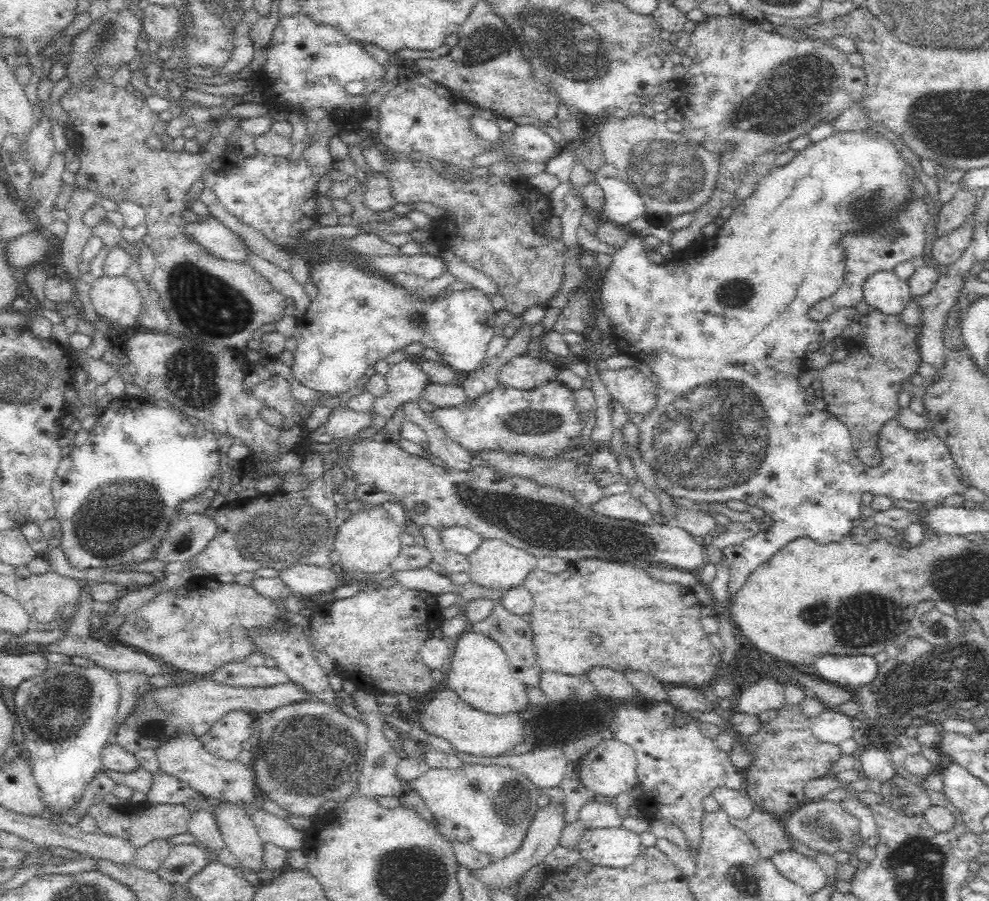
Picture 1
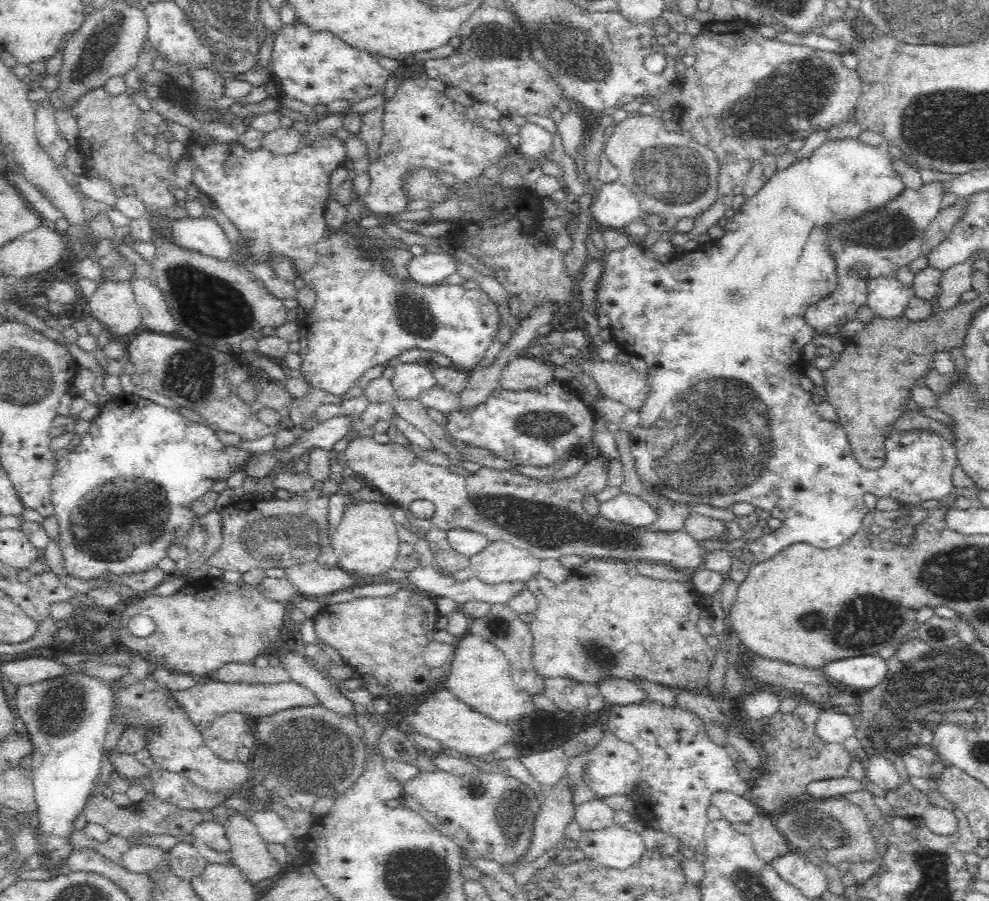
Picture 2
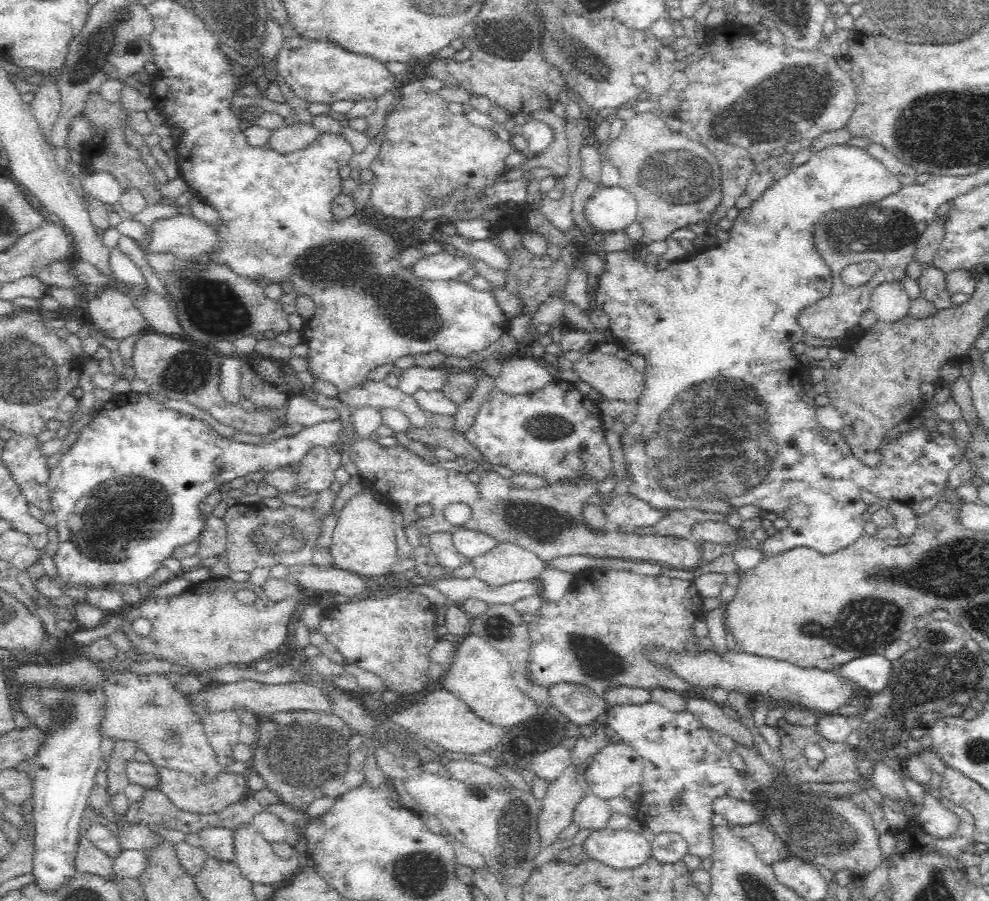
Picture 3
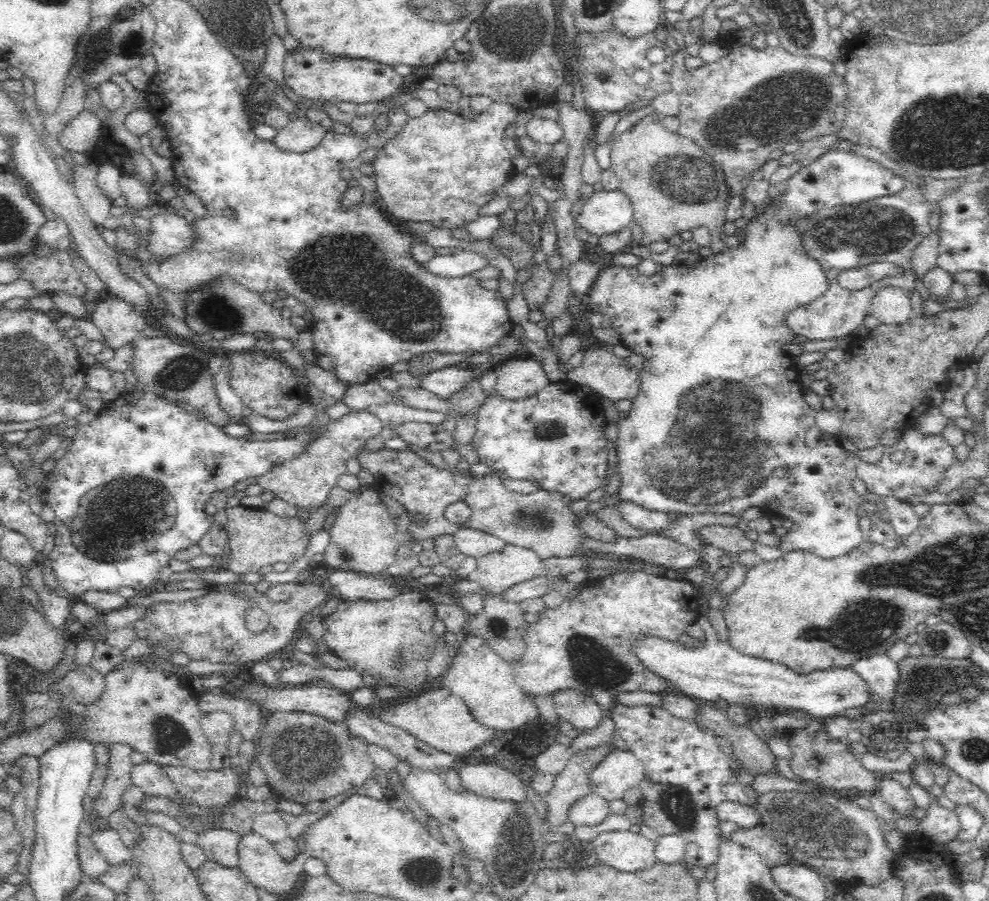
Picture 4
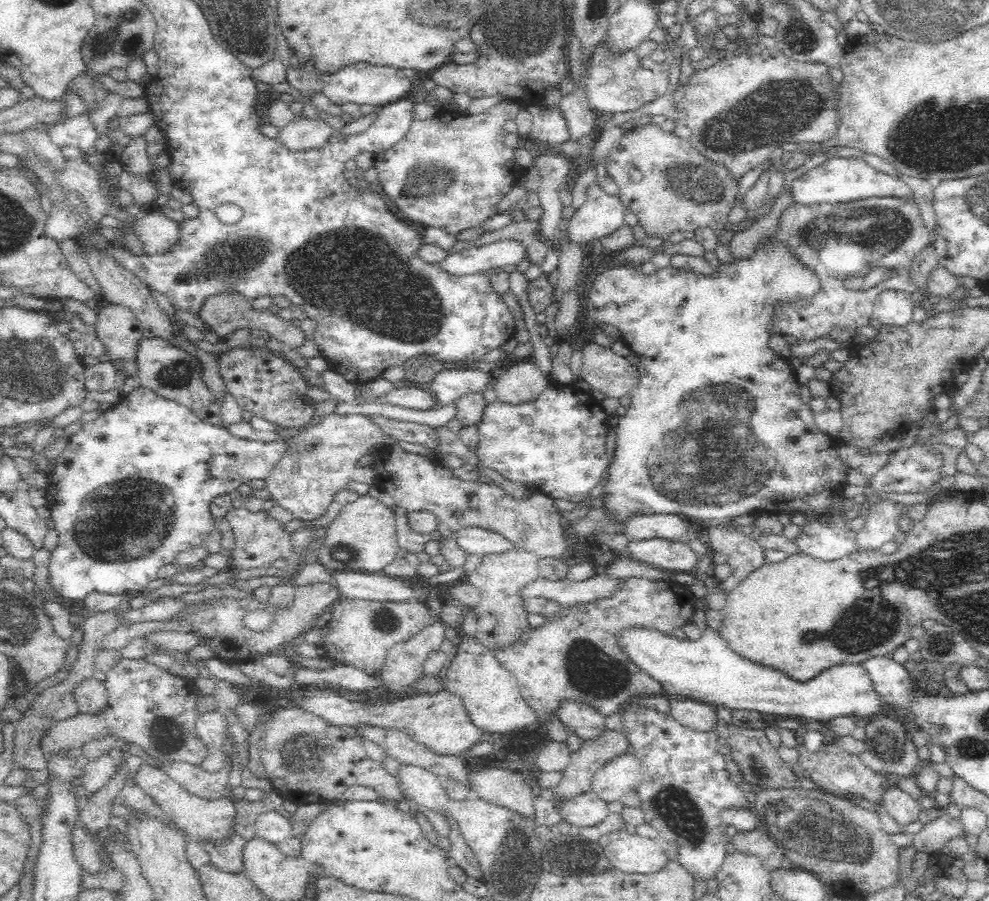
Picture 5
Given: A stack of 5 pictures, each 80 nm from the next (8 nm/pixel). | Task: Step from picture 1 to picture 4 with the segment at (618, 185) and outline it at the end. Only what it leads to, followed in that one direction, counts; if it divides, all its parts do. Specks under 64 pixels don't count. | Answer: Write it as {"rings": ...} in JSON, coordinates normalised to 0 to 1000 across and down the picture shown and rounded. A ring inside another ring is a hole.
{"rings":[[[604,208],[590,223],[579,248],[582,255],[593,260],[616,261],[640,249],[638,226],[627,211],[613,212]]]}

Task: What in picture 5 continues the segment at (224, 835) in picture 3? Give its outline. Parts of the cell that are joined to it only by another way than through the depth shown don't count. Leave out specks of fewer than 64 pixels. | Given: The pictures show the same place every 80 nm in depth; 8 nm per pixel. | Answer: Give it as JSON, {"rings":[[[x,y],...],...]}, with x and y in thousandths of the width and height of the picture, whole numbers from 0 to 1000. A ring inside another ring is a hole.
{"rings":[[[237,928],[231,937],[216,937],[204,935],[204,940],[210,946],[213,960],[224,968],[246,970],[247,968],[247,939],[250,932],[243,928]]]}

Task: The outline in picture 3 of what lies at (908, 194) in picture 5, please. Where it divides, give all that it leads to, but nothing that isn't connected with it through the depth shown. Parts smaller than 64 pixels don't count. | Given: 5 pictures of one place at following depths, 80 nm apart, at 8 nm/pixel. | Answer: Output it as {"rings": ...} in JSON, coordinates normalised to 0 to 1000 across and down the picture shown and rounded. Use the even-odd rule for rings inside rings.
{"rings":[[[855,160],[837,162],[837,164],[821,171],[815,182],[811,182],[804,189],[795,190],[794,195],[781,204],[768,222],[764,222],[756,231],[748,233],[746,240],[740,246],[740,253],[736,256],[738,261],[736,269],[724,274],[708,275],[698,280],[691,287],[667,295],[661,295],[642,286],[639,283],[641,275],[636,279],[613,282],[613,291],[610,301],[604,309],[597,341],[598,343],[606,342],[615,349],[618,354],[616,366],[622,377],[629,386],[634,386],[639,392],[651,395],[654,402],[650,414],[651,431],[638,456],[641,458],[641,466],[637,471],[632,471],[633,477],[629,479],[628,486],[632,519],[635,522],[635,533],[637,533],[634,548],[669,568],[703,565],[709,568],[728,568],[735,572],[739,568],[745,568],[753,559],[766,562],[770,567],[784,568],[787,574],[795,576],[799,584],[793,588],[786,588],[786,592],[778,595],[772,602],[767,602],[764,610],[772,619],[777,619],[806,607],[821,609],[831,616],[841,616],[863,605],[863,602],[867,602],[868,597],[874,595],[876,590],[873,570],[878,562],[870,552],[872,542],[888,553],[904,554],[919,559],[936,555],[936,553],[943,553],[950,544],[957,542],[959,525],[975,506],[975,499],[969,496],[963,486],[956,485],[948,477],[934,477],[932,475],[922,475],[922,477],[910,479],[906,484],[899,484],[896,487],[890,502],[892,504],[891,512],[886,518],[879,518],[862,505],[850,479],[837,479],[829,473],[824,461],[827,451],[823,447],[823,442],[818,442],[815,438],[811,430],[814,406],[811,405],[806,395],[801,393],[803,382],[812,380],[811,377],[815,372],[804,357],[805,349],[808,344],[839,326],[842,314],[839,299],[820,272],[822,246],[825,246],[836,235],[883,225],[908,213],[911,209],[912,206],[906,195],[884,173],[881,173],[876,165]]]}

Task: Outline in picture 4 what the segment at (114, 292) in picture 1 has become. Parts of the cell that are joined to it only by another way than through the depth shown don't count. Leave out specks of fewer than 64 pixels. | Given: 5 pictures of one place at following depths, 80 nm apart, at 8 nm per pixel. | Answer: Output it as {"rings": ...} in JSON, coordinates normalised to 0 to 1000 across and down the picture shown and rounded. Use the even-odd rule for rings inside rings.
{"rings":[[[114,329],[93,340],[91,357],[95,358],[105,373],[105,380],[113,388],[137,382],[142,368],[149,364],[148,356],[128,335]]]}

